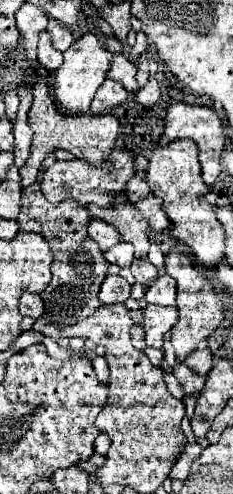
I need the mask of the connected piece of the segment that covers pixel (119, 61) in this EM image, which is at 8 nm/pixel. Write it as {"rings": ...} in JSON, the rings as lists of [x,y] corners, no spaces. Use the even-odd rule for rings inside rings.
{"rings":[[[124,54],[114,56],[108,78],[120,80],[128,92],[138,92],[140,90],[140,86],[136,84],[136,66]]]}

